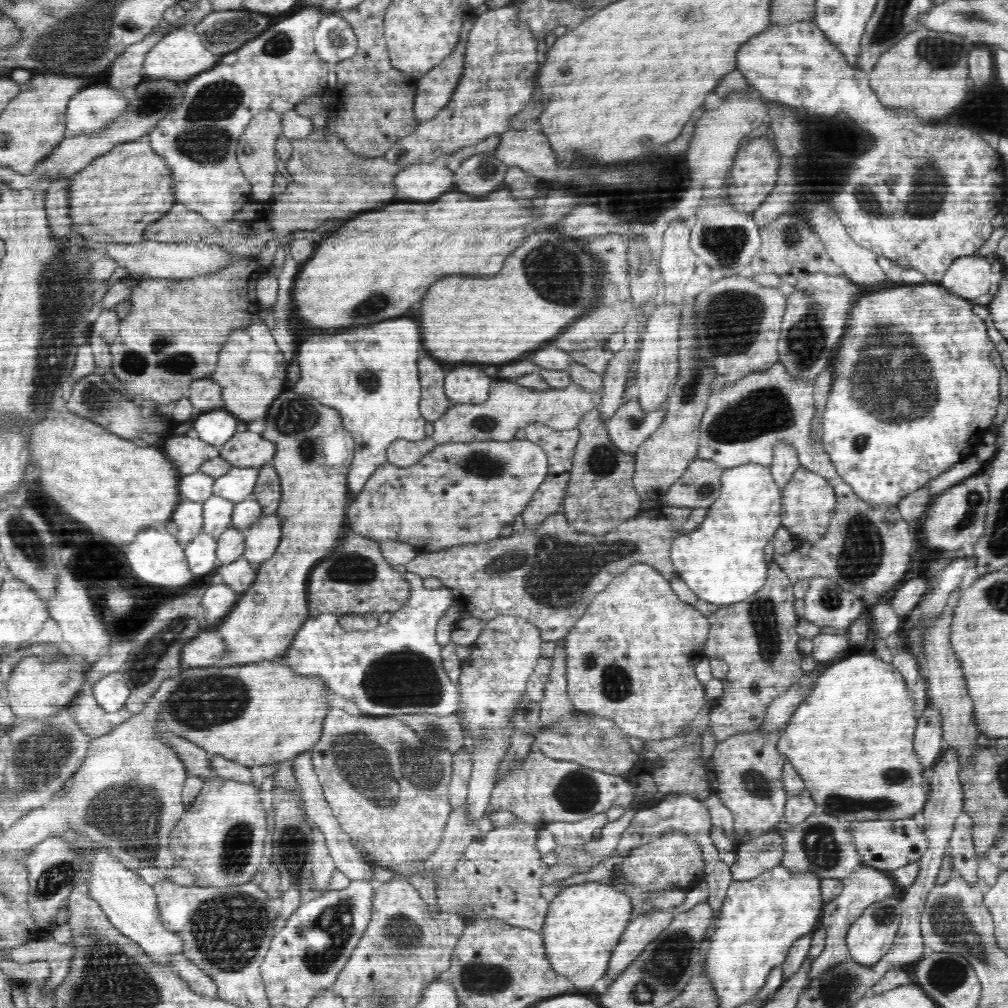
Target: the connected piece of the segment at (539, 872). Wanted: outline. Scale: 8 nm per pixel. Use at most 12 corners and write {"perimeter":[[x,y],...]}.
{"perimeter":[[537,826],[475,838],[436,888],[441,911],[540,932]]}

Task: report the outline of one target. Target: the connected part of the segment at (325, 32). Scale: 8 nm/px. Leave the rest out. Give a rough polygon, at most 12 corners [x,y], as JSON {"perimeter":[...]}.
{"perimeter":[[336,12],[313,34],[317,56],[331,66],[355,56],[358,39]]}

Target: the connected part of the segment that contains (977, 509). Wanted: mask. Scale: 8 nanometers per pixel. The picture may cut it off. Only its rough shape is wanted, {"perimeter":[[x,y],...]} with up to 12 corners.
{"perimeter":[[978,472],[934,496],[920,526],[930,549],[970,549],[985,532]]}

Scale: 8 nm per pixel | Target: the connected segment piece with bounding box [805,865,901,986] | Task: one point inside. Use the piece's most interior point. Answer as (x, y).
(866, 885)

